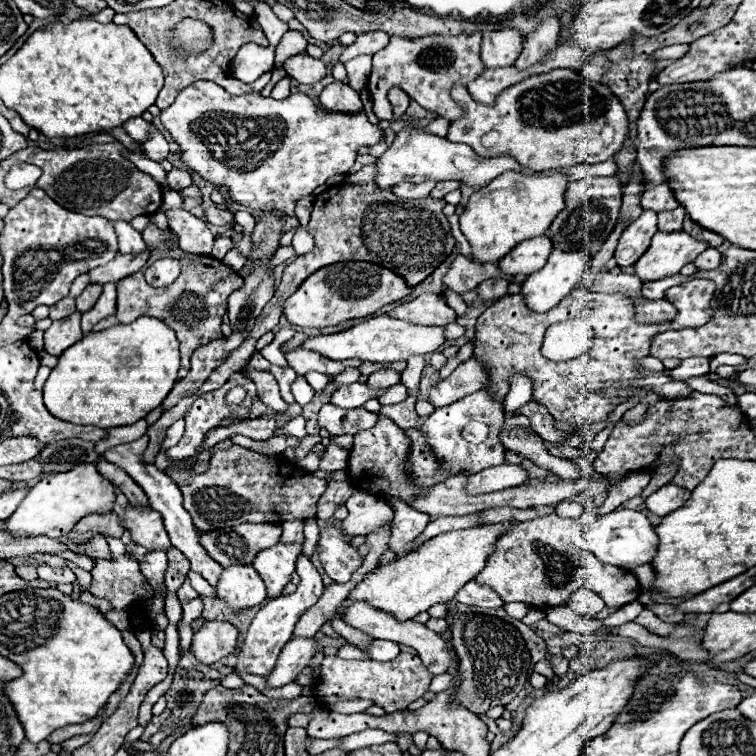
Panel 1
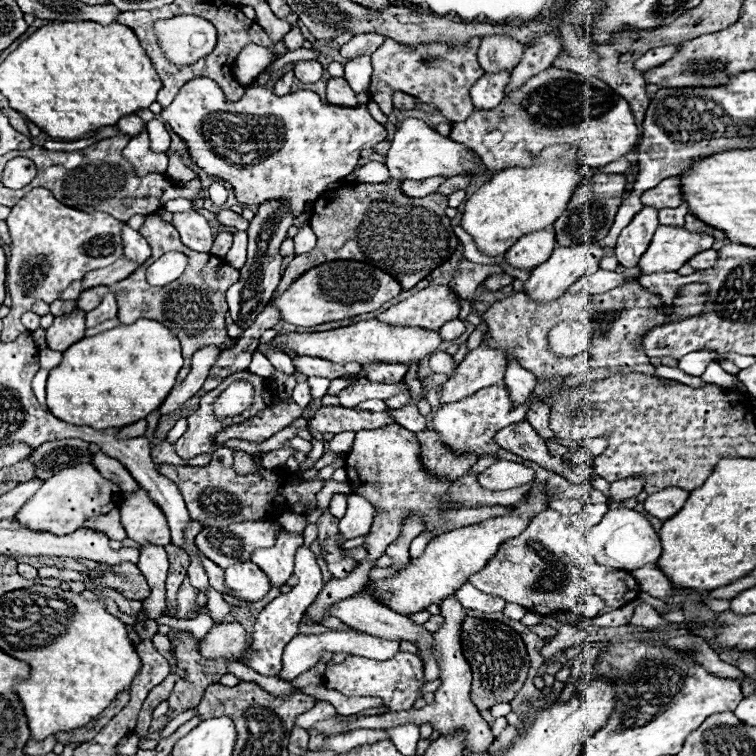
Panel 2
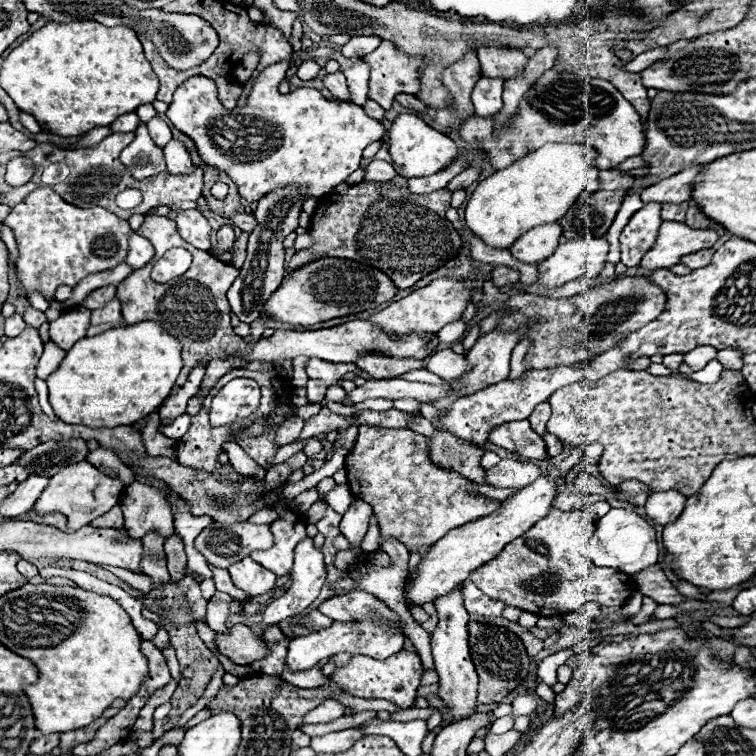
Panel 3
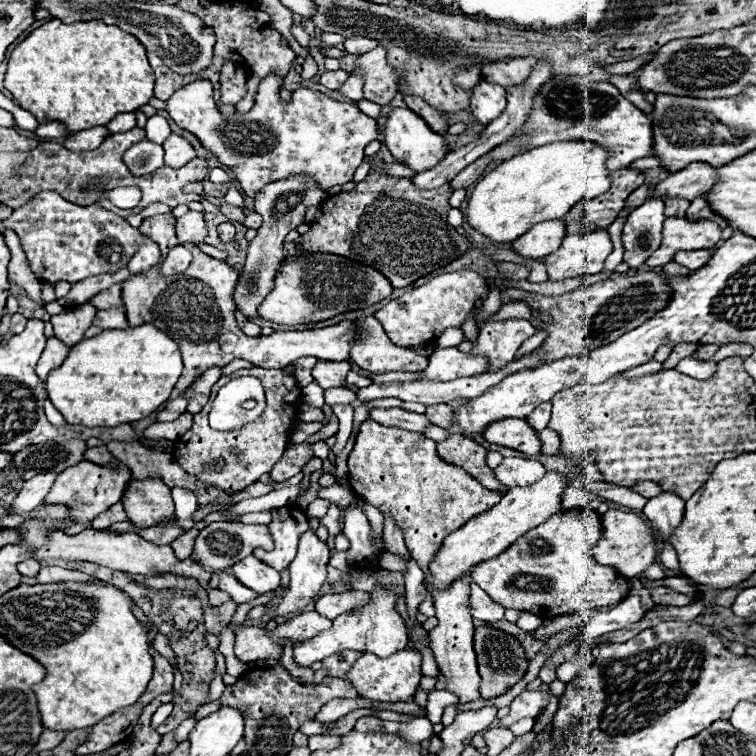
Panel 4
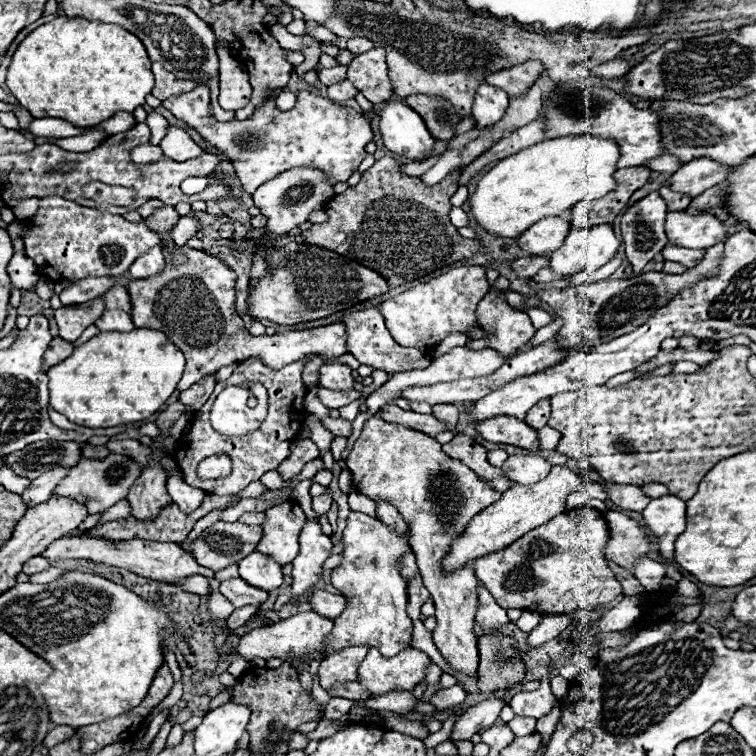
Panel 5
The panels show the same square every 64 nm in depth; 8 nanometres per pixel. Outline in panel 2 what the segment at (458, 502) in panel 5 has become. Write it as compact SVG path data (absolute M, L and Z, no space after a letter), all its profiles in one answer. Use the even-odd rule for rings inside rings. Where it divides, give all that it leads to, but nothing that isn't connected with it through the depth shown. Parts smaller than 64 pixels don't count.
M392 424L376 430L360 430L356 434L356 442L352 450L346 454L346 472L348 472L348 482L352 486L352 492L358 496L364 496L370 500L370 504L376 506L376 516L374 524L370 530L370 536L366 538L366 548L368 548L368 558L360 562L350 576L342 580L330 580L324 584L324 590L316 598L316 602L308 608L306 616L312 622L318 622L320 618L328 616L326 608L332 606L338 600L344 600L356 592L360 592L368 580L370 568L374 568L376 558L380 558L386 550L386 546L396 540L402 534L402 526L406 516L410 514L420 514L424 522L424 530L436 530L436 536L448 530L454 530L458 526L468 526L476 522L484 522L488 518L496 518L506 514L508 510L504 506L482 506L482 508L448 508L448 502L442 498L448 494L450 486L454 480L450 478L438 478L430 474L422 462L420 462L420 442L414 432ZM448 596L446 600L440 602L440 614L444 616L444 624L440 626L440 632L434 632L434 654L440 666L440 680L442 686L434 692L436 700L434 704L428 704L420 710L402 710L402 712L386 712L384 716L368 716L368 718L360 718L354 722L342 722L344 716L336 716L336 718L328 718L324 722L314 724L314 728L318 728L324 736L332 736L332 734L342 734L342 732L350 732L356 728L392 728L392 726L402 726L402 724L424 724L424 722L432 722L434 730L438 730L440 734L448 734L454 732L456 728L464 730L466 728L466 748L472 748L474 752L486 752L490 742L494 740L488 722L480 716L478 708L474 706L474 702L470 700L470 692L472 692L472 672L470 666L462 654L462 646L460 646L460 628L462 628L462 620L464 620L464 608L462 604L458 604L458 600L454 600L454 596Z

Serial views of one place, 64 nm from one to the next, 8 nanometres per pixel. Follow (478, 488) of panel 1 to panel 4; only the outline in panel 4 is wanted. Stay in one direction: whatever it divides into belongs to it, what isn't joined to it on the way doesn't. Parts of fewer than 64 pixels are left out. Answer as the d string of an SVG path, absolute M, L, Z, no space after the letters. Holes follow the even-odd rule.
M504 458L494 472L502 484L512 488L538 482L546 474L546 468L534 458Z

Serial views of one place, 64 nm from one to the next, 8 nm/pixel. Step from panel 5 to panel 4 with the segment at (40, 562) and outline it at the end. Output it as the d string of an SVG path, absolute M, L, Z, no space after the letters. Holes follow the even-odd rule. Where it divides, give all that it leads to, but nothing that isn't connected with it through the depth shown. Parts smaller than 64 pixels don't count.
M24 560L24 562L20 562L18 564L18 570L20 570L20 574L24 574L24 576L36 576L38 572L40 572L40 562L38 560Z

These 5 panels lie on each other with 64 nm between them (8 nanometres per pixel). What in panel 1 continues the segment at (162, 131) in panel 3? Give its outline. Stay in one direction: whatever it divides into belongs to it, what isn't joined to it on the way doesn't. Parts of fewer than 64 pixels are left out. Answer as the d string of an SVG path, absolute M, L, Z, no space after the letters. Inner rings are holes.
M152 124L152 134L150 138L144 142L144 152L148 154L150 160L164 160L168 156L168 140L164 138L164 134L156 128L156 124Z

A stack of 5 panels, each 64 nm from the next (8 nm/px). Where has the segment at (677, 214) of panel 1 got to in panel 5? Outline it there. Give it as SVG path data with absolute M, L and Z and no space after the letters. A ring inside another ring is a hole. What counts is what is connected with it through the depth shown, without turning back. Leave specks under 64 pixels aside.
M662 184L660 186L660 196L666 200L666 204L668 204L668 210L670 212L678 212L678 210L686 210L686 206L690 204L690 196L686 196L686 194L682 194L682 192L674 192L674 190L670 190L666 184Z

